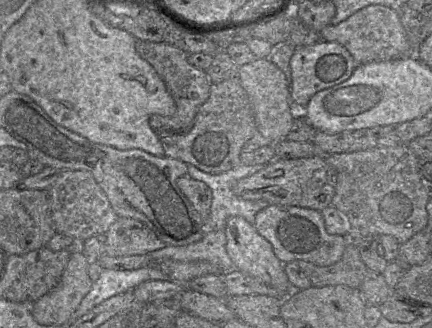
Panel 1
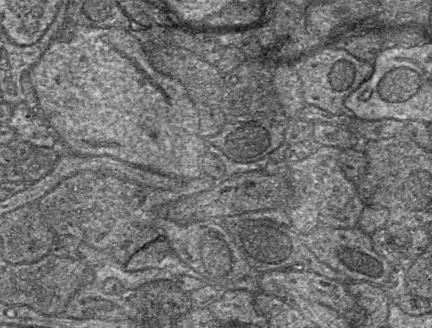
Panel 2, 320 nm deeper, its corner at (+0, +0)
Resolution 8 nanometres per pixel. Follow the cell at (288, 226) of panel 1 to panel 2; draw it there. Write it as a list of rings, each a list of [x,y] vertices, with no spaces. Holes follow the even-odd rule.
[[[318,227],[310,233],[301,234],[300,239],[319,261],[345,274],[349,281],[383,286],[389,279],[391,263],[375,251],[370,235],[358,227]]]

